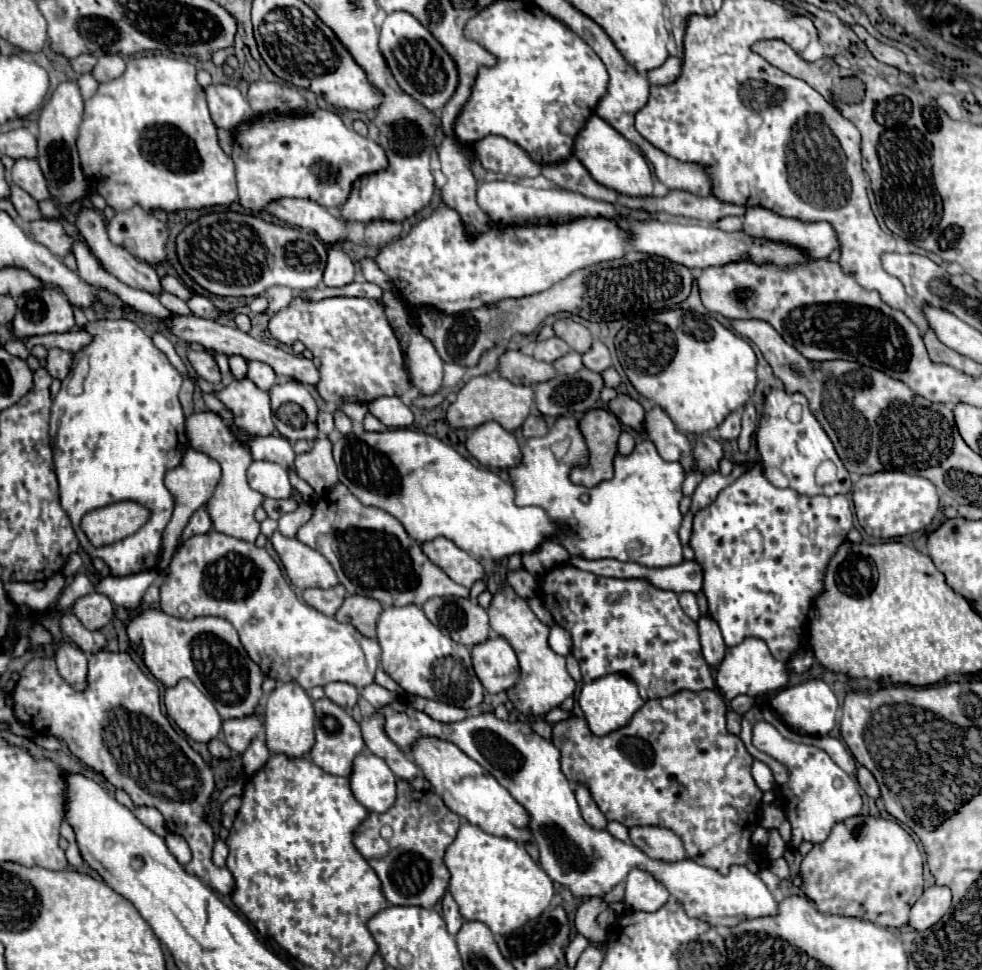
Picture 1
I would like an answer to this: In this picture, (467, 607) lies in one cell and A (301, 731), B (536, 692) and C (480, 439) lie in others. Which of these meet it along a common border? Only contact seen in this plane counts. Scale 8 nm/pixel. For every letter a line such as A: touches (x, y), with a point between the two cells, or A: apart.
A: apart
B: touches (488, 621)
C: apart

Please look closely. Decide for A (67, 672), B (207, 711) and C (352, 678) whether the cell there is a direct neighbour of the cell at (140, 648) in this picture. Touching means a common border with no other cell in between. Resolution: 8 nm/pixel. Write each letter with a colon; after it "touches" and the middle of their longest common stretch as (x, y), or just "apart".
A: apart
B: touches (200, 691)
C: touches (229, 623)

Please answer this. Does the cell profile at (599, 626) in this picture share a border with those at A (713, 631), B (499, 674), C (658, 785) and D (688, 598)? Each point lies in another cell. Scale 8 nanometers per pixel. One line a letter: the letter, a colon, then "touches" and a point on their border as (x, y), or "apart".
A: touches (701, 648)
B: apart
C: touches (680, 691)
D: touches (683, 610)

